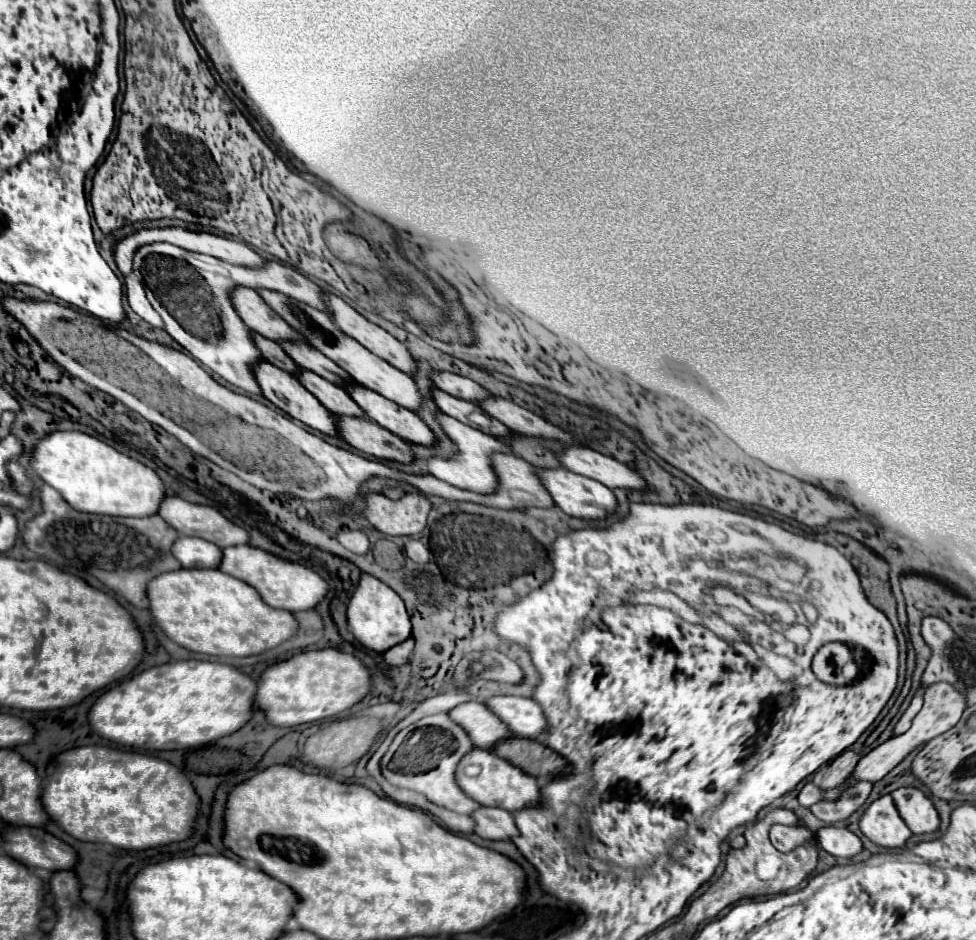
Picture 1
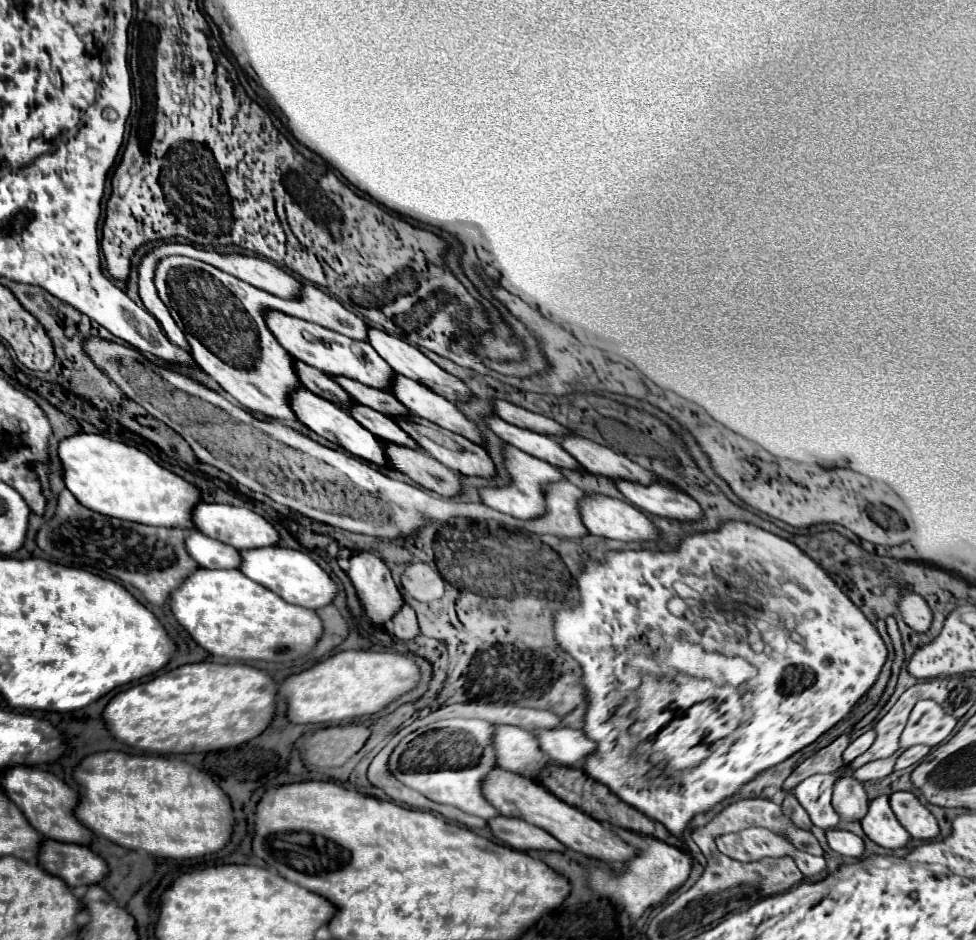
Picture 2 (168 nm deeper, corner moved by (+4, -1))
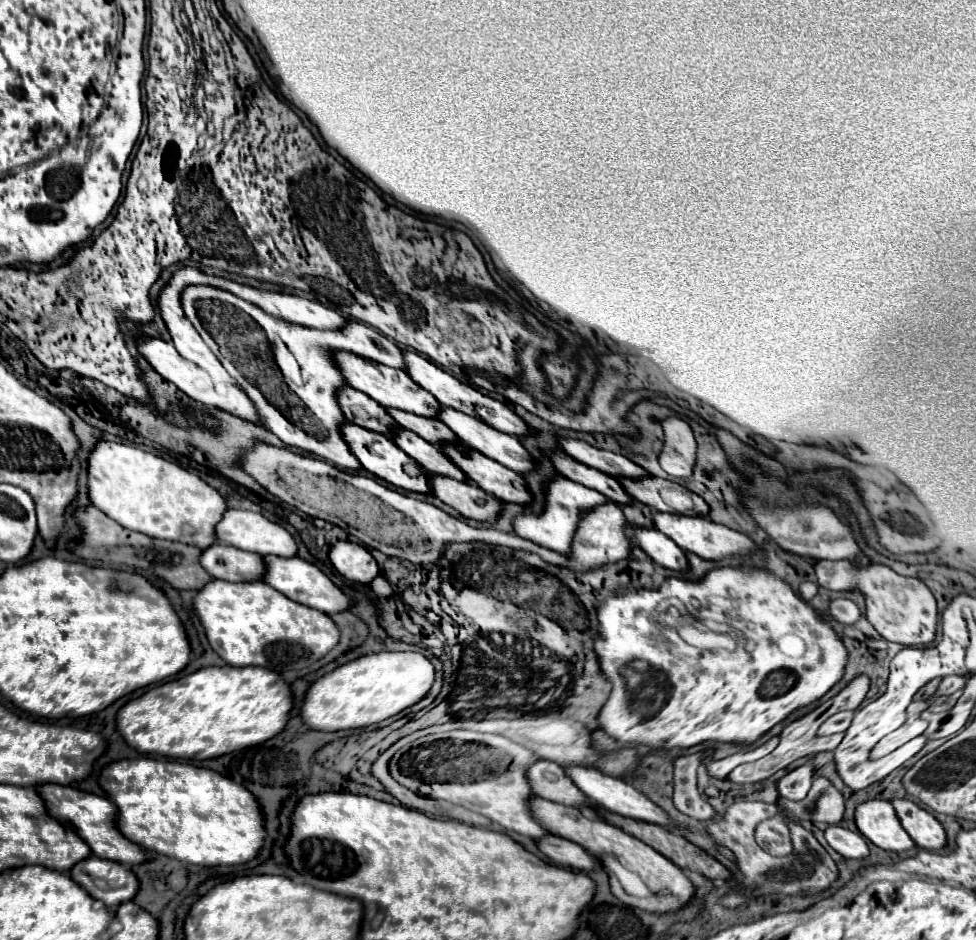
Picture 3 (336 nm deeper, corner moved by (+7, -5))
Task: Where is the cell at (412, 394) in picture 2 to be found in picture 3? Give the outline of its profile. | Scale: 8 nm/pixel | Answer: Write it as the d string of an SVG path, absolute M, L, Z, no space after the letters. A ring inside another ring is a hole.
M443 408L439 420L445 422L469 448L475 448L483 456L489 456L491 460L497 460L499 464L519 474L527 474L537 468L531 462L529 452L521 446L519 438L493 430L491 426L485 426L481 420L461 414L453 408Z

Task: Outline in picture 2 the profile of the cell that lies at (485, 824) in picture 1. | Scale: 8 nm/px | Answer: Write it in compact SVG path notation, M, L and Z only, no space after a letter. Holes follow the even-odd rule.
M496 816L488 820L488 828L498 840L516 850L564 850L564 844L560 844L554 836L518 818Z

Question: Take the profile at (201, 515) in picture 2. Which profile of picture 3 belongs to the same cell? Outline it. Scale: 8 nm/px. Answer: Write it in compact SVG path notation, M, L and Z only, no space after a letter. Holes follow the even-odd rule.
M227 510L223 520L217 524L219 542L227 542L241 550L251 550L261 556L295 556L297 544L295 538L279 524L267 520L263 514L247 512L247 510Z

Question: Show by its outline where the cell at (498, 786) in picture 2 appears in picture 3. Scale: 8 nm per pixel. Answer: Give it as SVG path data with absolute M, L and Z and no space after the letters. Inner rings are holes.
M535 796L531 800L531 810L533 810L533 816L547 830L553 830L553 834L557 834L561 838L567 838L567 840L573 840L573 842L579 842L581 846L585 846L585 848L589 848L593 852L613 854L621 862L621 866L625 866L629 872L635 872L635 874L641 876L641 880L645 882L645 886L651 892L647 898L635 898L635 896L625 894L625 890L619 884L617 876L609 876L611 878L611 890L613 890L613 894L625 906L631 906L631 908L637 908L637 910L645 910L645 912L651 912L651 914L669 914L669 912L675 912L675 910L687 906L693 900L695 886L685 876L685 872L681 868L677 868L673 862L669 862L665 856L661 856L657 850L653 850L651 846L647 846L641 840L633 838L631 834L623 832L621 828L605 822L603 818L591 818L589 820L577 808L563 806L563 804L557 804L557 802L549 802L549 800L543 800L539 796Z

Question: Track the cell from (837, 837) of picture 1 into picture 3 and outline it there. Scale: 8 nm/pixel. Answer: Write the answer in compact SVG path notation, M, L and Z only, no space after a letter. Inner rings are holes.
M829 826L825 830L825 838L831 844L833 850L837 850L845 858L867 858L869 856L869 846L867 840L841 826Z

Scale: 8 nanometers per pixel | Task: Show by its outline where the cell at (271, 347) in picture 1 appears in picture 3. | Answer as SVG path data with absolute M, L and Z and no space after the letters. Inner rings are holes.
M343 388L339 392L339 406L347 416L347 420L367 430L393 436L401 428L397 426L397 422L393 422L393 418L389 418L387 408L383 408L379 402L375 402L367 394L361 394L359 390Z

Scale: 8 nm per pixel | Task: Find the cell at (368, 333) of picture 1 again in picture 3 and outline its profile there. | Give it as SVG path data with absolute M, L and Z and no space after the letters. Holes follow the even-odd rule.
M403 350L403 356L405 356L405 362L407 362L407 368L409 368L409 376L421 384L427 392L431 392L443 406L449 406L449 408L455 408L463 414L469 414L489 426L493 426L495 430L499 432L505 432L505 434L511 434L511 436L529 436L529 434L535 434L535 430L531 430L521 416L517 416L507 404L491 398L491 396L485 396L481 394L477 388L465 384L465 382L459 382L455 376L451 376L449 372L445 372L443 368L439 368L437 364L429 362L427 358L423 358L421 354L417 352L409 352L409 350Z

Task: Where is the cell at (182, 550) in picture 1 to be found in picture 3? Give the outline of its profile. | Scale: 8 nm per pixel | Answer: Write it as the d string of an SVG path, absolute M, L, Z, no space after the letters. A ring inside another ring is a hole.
M215 542L203 550L201 566L211 578L227 582L257 582L265 574L265 558L261 554L245 552L223 542Z

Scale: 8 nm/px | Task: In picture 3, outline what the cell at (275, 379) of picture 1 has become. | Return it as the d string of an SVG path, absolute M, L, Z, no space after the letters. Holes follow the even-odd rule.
M349 422L343 426L343 438L349 444L351 452L357 456L357 460L365 466L367 472L375 474L377 478L385 480L387 484L393 484L393 486L409 490L409 492L419 492L419 494L431 494L433 492L427 472L409 454L405 454L389 436L365 430L365 428Z

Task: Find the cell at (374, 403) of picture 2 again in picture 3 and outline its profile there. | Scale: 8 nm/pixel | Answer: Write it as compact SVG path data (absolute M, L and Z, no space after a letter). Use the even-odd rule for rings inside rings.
M389 408L389 414L405 428L411 430L415 434L419 434L423 440L431 442L431 444L441 444L441 442L457 442L457 436L443 426L443 422L431 420L431 418L423 418L417 414L405 414L401 410L393 410Z

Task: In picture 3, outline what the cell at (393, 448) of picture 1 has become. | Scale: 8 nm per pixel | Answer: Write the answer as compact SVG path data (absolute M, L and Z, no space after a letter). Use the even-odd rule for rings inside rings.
M429 474L433 484L433 494L455 508L463 518L471 518L477 522L495 522L503 510L503 504L481 490L477 484L459 482L447 476Z

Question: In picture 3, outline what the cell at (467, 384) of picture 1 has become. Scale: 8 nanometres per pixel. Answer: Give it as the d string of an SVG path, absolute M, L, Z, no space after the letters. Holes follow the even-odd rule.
M561 438L559 440L563 450L573 456L575 460L599 470L599 472L605 472L605 474L611 474L617 478L617 474L625 474L625 478L643 478L643 476L649 476L647 470L643 470L641 466L637 466L635 462L627 460L625 456L619 456L619 454L613 454L613 452L607 452L607 450L597 450L593 448L591 444L587 442L581 442L581 440L571 440L571 438Z

